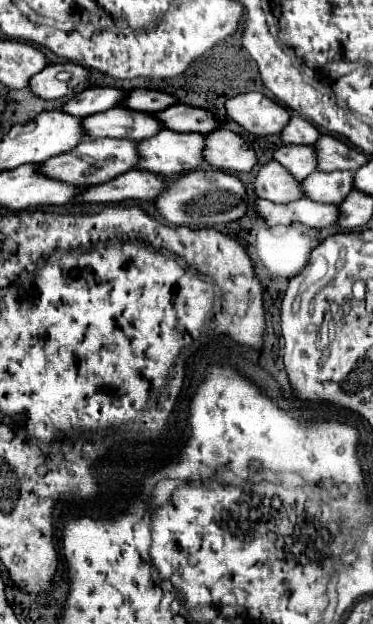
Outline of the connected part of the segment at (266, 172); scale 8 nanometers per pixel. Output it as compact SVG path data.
M274 161L258 167L254 175L254 193L256 197L272 203L290 203L302 197L302 191L298 191L298 181L290 179L290 175L286 175L286 171L282 171L282 167Z

